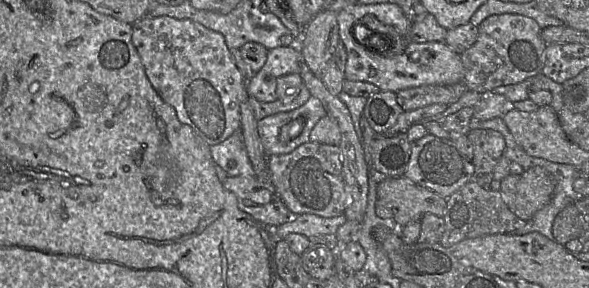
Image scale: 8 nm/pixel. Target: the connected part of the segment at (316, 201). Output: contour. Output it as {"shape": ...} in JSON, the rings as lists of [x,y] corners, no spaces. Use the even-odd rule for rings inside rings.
{"shape":[[[308,141],[288,154],[267,157],[267,163],[274,190],[292,214],[326,218],[344,214],[346,192],[339,146]]]}

